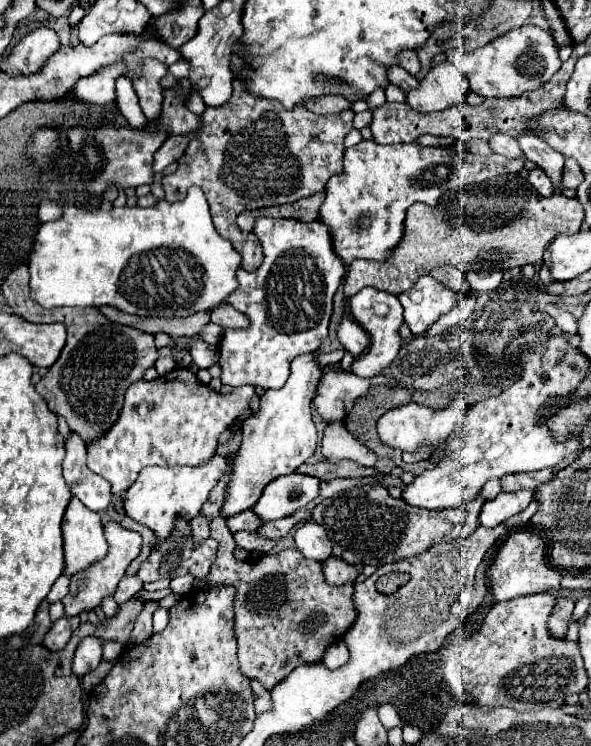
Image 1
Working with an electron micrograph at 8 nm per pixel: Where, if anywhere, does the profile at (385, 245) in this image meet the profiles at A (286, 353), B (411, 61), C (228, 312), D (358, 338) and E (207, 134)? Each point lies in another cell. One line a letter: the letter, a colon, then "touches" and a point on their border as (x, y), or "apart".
A: touches (331, 242)
B: apart
C: apart
D: apart
E: touches (336, 174)

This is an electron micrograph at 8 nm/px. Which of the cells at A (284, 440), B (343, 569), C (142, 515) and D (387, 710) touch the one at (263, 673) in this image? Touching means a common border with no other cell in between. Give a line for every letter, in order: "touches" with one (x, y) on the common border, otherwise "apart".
A: touches (229, 481)
B: touches (330, 583)
C: touches (215, 484)
D: apart

